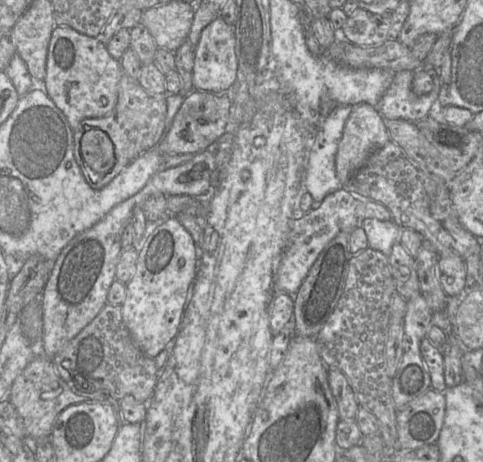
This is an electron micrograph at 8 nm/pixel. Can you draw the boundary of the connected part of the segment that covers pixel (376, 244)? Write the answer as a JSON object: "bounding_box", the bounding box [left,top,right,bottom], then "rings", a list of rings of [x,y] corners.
{"bounding_box":[361,218,401,257],"rings":[[[374,218],[363,220],[361,227],[366,233],[368,247],[378,250],[389,257],[392,246],[396,242],[399,242],[401,228],[399,228],[393,220],[380,221]]]}

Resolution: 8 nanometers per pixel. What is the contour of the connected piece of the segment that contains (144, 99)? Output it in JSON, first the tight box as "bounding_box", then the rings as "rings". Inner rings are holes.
{"bounding_box":[73,73,166,188],"rings":[[[125,73],[119,82],[117,103],[108,115],[101,118],[86,118],[81,121],[77,129],[73,131],[74,137],[74,159],[90,188],[103,188],[110,183],[123,169],[127,167],[138,156],[146,151],[157,147],[165,135],[166,130],[166,97],[148,93],[138,82]],[[100,129],[104,131],[115,147],[116,162],[114,167],[99,182],[92,182],[87,165],[80,152],[80,141],[83,133],[88,130]]]}

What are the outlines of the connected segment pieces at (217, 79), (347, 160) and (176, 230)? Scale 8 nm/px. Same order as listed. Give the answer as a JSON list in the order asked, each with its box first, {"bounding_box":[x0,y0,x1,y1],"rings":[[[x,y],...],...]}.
[{"bounding_box":[193,15,237,94],"rings":[[[218,15],[202,30],[199,42],[194,48],[193,88],[225,94],[236,81],[237,69],[233,25],[229,25]]]},{"bounding_box":[335,103,390,185],"rings":[[[368,103],[353,106],[345,122],[335,158],[336,175],[341,185],[346,185],[356,171],[366,163],[369,156],[388,141],[390,141],[390,135],[378,109]]]},{"bounding_box":[121,215,196,358],"rings":[[[168,215],[165,221],[148,235],[138,252],[136,271],[126,284],[126,298],[121,305],[124,324],[135,344],[149,357],[155,358],[168,342],[176,337],[185,310],[190,284],[196,277],[196,250],[190,233],[176,216]]]}]

